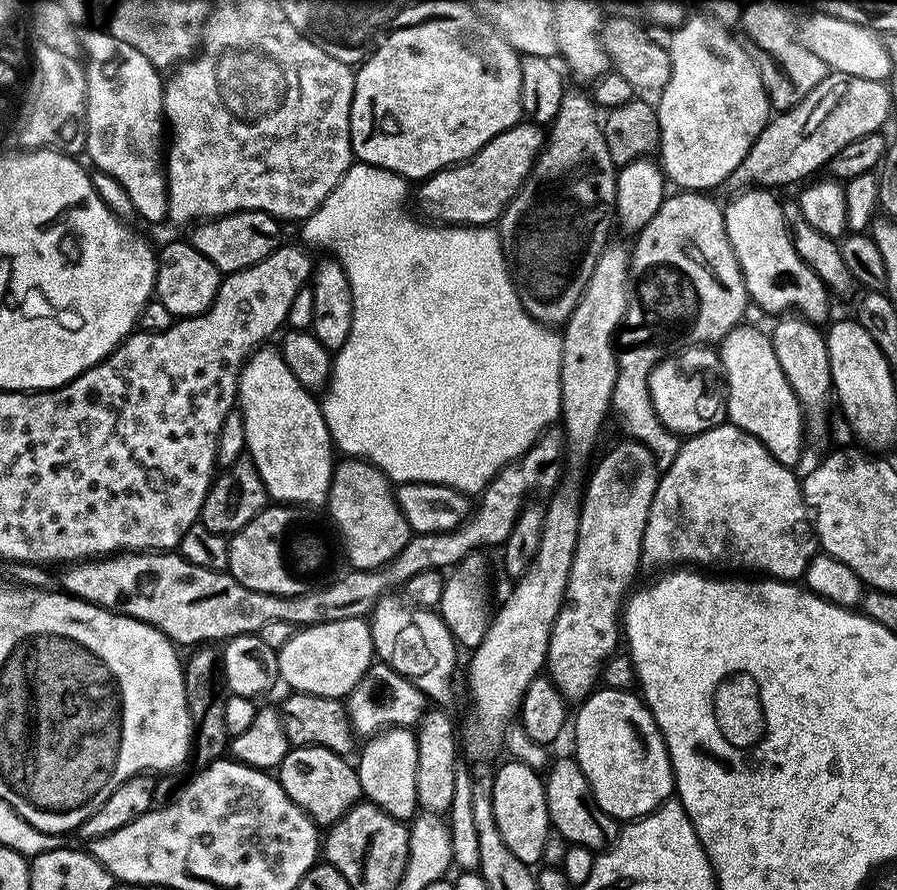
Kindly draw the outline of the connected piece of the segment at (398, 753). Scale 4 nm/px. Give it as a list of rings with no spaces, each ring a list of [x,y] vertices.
[[[385,728],[365,744],[368,745],[360,752],[360,764],[355,765],[361,793],[367,803],[377,804],[395,820],[411,821],[418,812],[418,742],[415,731],[411,728]]]

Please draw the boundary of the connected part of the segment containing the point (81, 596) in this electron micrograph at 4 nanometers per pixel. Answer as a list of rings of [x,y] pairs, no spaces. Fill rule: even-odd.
[[[556,426],[547,428],[547,430],[544,431],[543,434],[533,442],[531,448],[527,448],[527,450],[524,451],[523,454],[516,460],[512,460],[510,463],[508,463],[502,469],[502,471],[500,471],[500,475],[493,478],[492,481],[484,487],[483,492],[479,493],[477,499],[480,501],[478,501],[477,504],[475,501],[474,511],[471,513],[471,515],[469,515],[468,519],[460,523],[460,525],[457,526],[454,530],[450,530],[449,532],[435,532],[434,534],[426,534],[425,536],[421,536],[419,534],[413,535],[412,539],[409,540],[408,545],[405,546],[405,548],[403,548],[403,550],[399,552],[398,555],[396,555],[389,564],[384,565],[383,568],[379,570],[373,570],[371,572],[348,570],[348,573],[346,573],[345,576],[338,577],[337,580],[333,582],[333,584],[328,584],[325,586],[325,588],[316,588],[313,590],[313,592],[308,592],[308,590],[301,591],[300,595],[298,596],[275,596],[274,594],[262,594],[261,592],[255,592],[246,586],[242,586],[238,581],[236,581],[236,579],[234,579],[232,576],[229,576],[227,571],[204,569],[202,566],[192,565],[190,561],[184,560],[181,555],[172,550],[166,552],[129,552],[127,550],[121,550],[111,556],[106,556],[103,558],[89,558],[79,562],[73,562],[67,565],[67,567],[61,571],[64,573],[62,573],[60,576],[61,585],[59,584],[59,587],[63,589],[67,595],[75,596],[77,600],[85,600],[87,604],[96,604],[99,606],[99,608],[107,608],[109,612],[118,612],[122,616],[129,616],[135,620],[141,620],[143,624],[154,626],[158,631],[160,631],[164,636],[167,636],[168,639],[177,646],[183,646],[183,644],[200,646],[205,642],[216,642],[212,640],[220,640],[219,642],[224,642],[234,636],[251,636],[253,634],[259,633],[260,628],[262,626],[266,626],[266,622],[286,622],[287,624],[291,624],[293,626],[307,626],[309,624],[338,622],[339,620],[359,620],[361,618],[367,617],[375,607],[376,603],[382,599],[383,596],[391,593],[393,590],[399,589],[410,578],[414,578],[414,574],[422,574],[426,570],[451,570],[455,568],[455,566],[459,564],[460,561],[464,560],[472,553],[479,553],[481,550],[487,550],[486,548],[492,548],[495,546],[495,544],[496,547],[503,545],[505,538],[510,534],[510,530],[514,530],[514,522],[518,522],[518,518],[520,517],[521,512],[524,511],[529,501],[535,497],[532,495],[537,492],[538,495],[545,495],[544,497],[547,497],[549,494],[555,492],[556,489],[560,487],[562,483],[562,477],[560,477],[560,475],[563,474],[564,468],[566,469],[566,445],[564,443],[563,431],[561,431],[561,429]]]

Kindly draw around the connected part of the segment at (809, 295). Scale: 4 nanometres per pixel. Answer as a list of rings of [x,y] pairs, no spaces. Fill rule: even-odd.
[[[749,186],[735,195],[729,204],[723,205],[724,221],[730,246],[734,246],[734,254],[746,282],[749,301],[764,312],[795,314],[817,326],[823,325],[823,320],[828,316],[830,293],[818,274],[814,274],[814,270],[798,258],[798,250],[794,250],[794,242],[788,235],[781,201],[776,201],[777,193],[767,188]]]

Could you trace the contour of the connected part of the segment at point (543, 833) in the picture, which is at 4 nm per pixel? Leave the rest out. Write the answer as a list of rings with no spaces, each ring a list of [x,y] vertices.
[[[509,759],[495,769],[493,788],[494,821],[506,847],[522,862],[536,866],[544,859],[544,847],[550,831],[544,776],[522,761]]]

